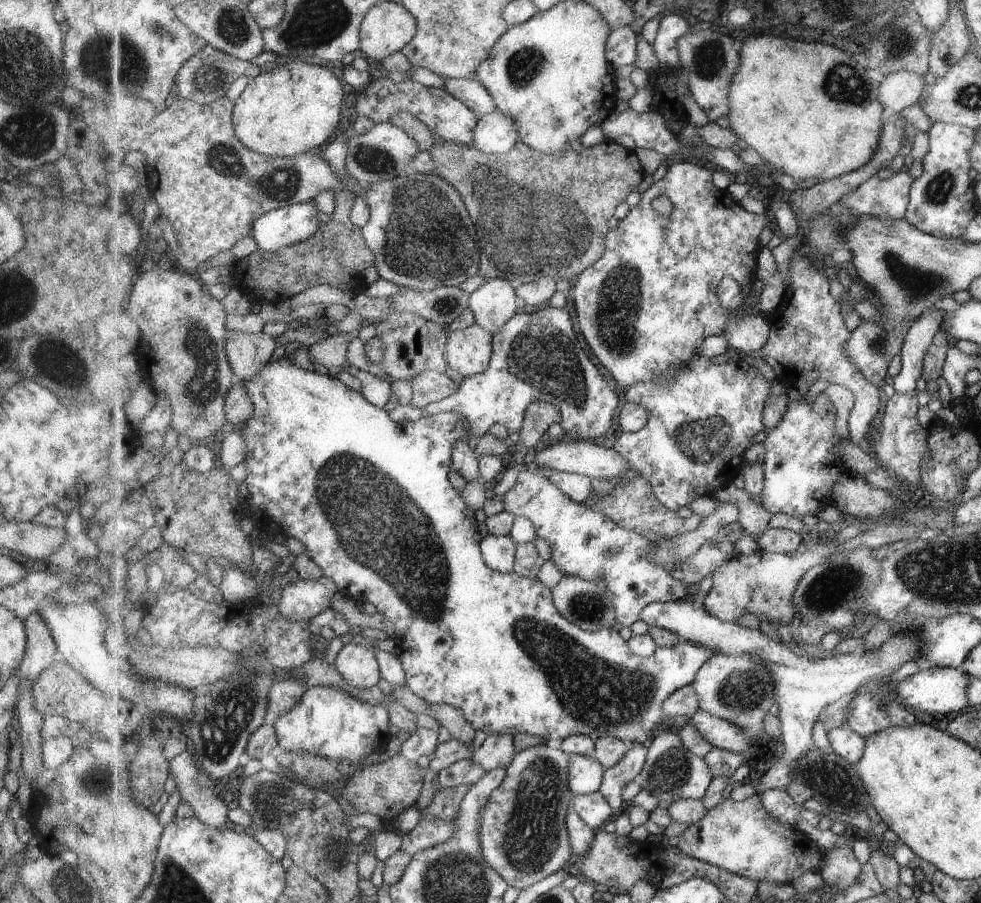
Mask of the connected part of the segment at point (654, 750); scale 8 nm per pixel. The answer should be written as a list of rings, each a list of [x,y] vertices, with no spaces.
[[[660,731],[655,735],[648,748],[647,764],[640,776],[643,788],[651,792],[661,802],[677,802],[683,799],[701,800],[714,774],[705,757],[693,754],[683,746],[683,740],[677,732]]]

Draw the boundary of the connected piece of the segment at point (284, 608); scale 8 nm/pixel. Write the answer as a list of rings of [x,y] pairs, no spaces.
[[[321,577],[319,579],[307,579],[300,578],[291,584],[287,584],[282,589],[282,600],[279,600],[277,608],[281,610],[281,616],[283,618],[291,618],[296,620],[311,620],[316,616],[319,616],[322,612],[325,612],[327,607],[332,607],[331,596],[334,591],[334,580],[327,577]]]

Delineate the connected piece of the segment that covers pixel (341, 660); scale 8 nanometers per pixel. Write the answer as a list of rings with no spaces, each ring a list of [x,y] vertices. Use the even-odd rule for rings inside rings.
[[[345,641],[335,664],[341,676],[355,688],[370,689],[382,680],[376,652],[365,645]]]

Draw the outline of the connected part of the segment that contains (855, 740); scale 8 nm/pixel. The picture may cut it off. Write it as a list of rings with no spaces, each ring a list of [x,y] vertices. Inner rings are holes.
[[[849,725],[833,728],[828,734],[833,752],[841,755],[853,765],[861,762],[867,744],[864,736],[857,734]]]

